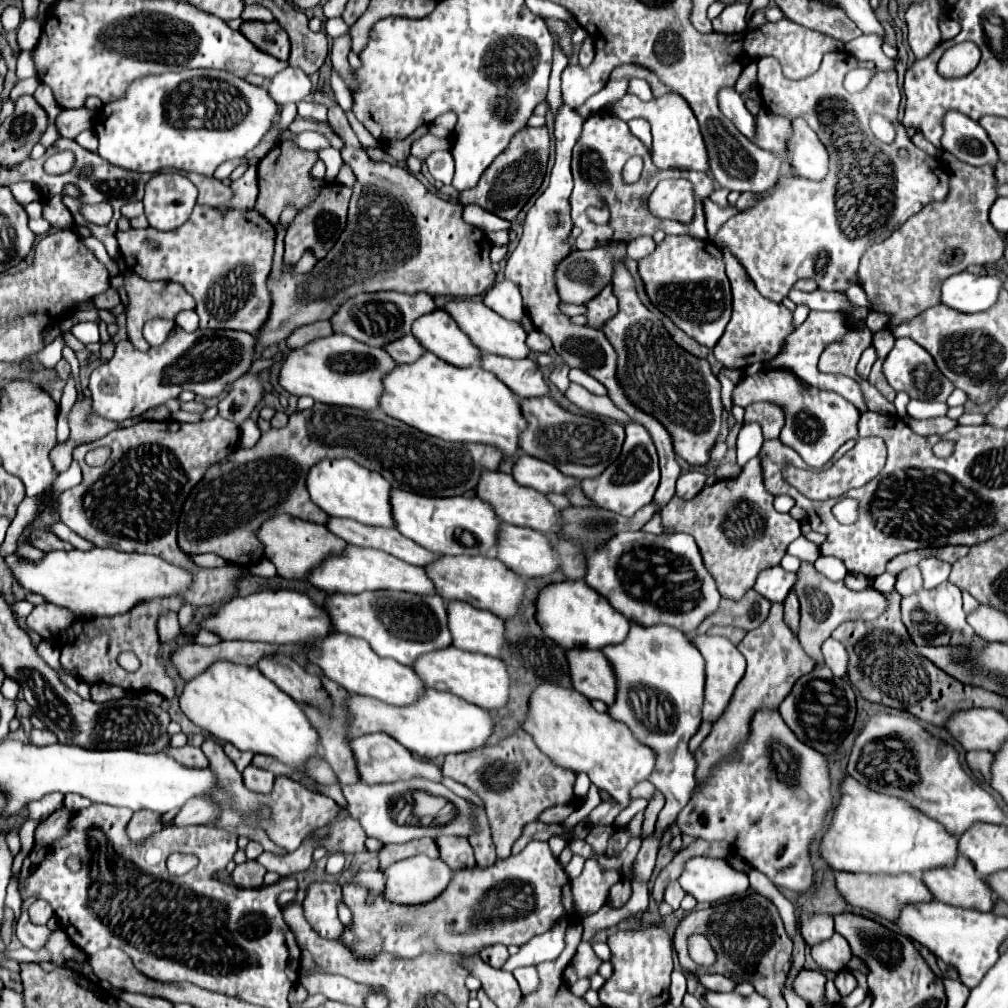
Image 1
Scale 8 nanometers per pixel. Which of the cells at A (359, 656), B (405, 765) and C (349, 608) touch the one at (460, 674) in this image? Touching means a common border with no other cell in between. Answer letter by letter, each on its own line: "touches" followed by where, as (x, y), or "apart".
A: touches (420, 676)
B: apart
C: touches (431, 652)

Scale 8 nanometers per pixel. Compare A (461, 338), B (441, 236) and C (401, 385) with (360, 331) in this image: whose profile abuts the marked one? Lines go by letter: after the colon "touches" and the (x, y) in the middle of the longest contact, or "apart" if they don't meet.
A: touches (419, 317)
B: touches (381, 291)
C: apart

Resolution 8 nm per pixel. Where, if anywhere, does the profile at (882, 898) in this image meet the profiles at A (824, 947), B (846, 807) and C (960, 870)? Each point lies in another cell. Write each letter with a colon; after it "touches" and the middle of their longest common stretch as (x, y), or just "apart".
A: apart
B: touches (878, 873)
C: touches (928, 887)

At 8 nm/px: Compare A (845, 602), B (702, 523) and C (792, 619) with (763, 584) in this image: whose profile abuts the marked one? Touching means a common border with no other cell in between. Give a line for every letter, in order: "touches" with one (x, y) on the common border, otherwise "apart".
A: touches (795, 581)
B: touches (761, 571)
C: touches (787, 595)

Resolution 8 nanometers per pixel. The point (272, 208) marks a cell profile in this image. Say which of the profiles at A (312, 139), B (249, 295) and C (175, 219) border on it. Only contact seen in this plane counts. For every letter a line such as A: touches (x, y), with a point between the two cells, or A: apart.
A: touches (303, 147)
B: touches (264, 217)
C: apart

